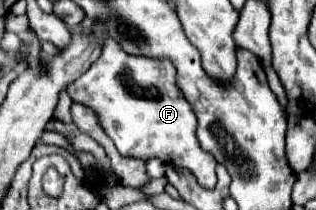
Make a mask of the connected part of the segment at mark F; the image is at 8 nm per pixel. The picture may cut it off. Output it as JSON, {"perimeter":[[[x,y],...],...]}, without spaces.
{"perimeter":[[[103,39],[99,59],[77,81],[67,85],[67,93],[75,103],[93,109],[121,155],[143,161],[159,157],[167,165],[191,171],[201,187],[213,189],[217,185],[217,161],[201,149],[195,137],[197,119],[175,79],[169,77],[169,67],[173,65],[165,59],[125,55],[113,39]]]}

